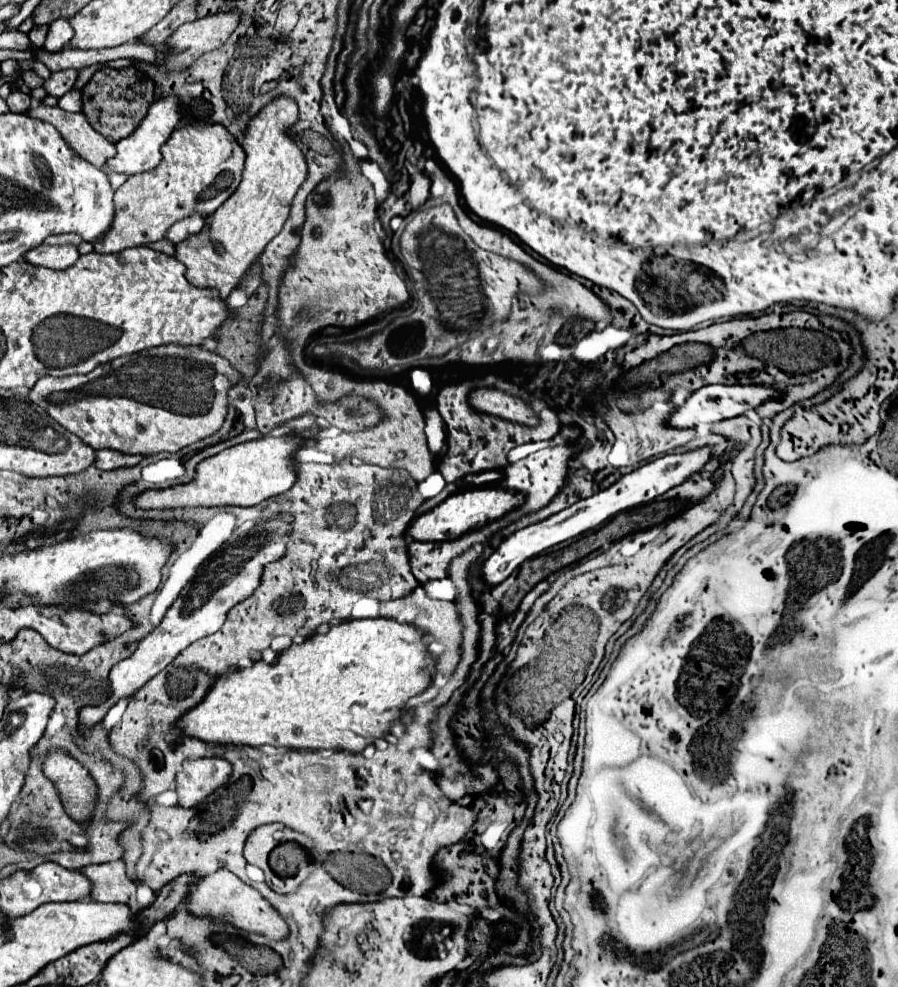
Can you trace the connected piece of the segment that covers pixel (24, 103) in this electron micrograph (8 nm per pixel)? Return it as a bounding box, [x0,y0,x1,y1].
[7,90,31,112]

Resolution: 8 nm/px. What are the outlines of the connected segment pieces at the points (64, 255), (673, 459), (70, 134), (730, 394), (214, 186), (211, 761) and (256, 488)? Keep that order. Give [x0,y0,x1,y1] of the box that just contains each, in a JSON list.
[[23,244,79,270],[483,446,713,586],[29,104,117,168],[669,384,783,428],[95,124,245,250],[177,758,231,808],[137,430,317,508]]

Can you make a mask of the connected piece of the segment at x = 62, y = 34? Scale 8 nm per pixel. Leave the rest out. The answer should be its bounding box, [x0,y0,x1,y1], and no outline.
[44,20,73,52]

